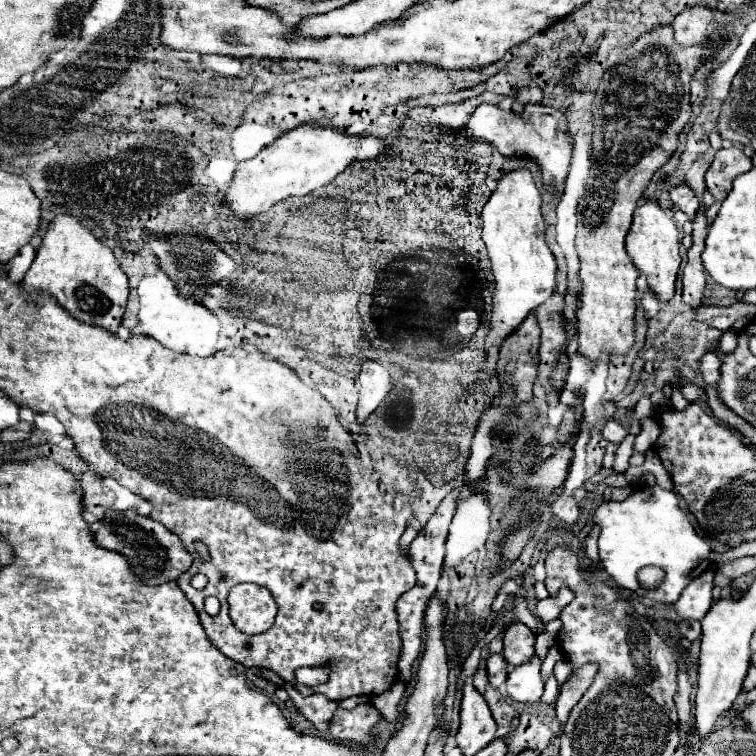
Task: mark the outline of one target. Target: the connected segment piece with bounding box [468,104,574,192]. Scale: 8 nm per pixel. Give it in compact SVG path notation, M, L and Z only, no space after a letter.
M480 104L476 112L472 114L468 128L472 136L492 142L502 156L530 158L532 162L536 162L542 172L544 188L554 190L554 192L564 190L564 180L568 174L574 142L568 132L566 116L562 112L542 106L542 104L526 104L524 112L518 114L518 112L504 112L502 108L492 106L492 104Z

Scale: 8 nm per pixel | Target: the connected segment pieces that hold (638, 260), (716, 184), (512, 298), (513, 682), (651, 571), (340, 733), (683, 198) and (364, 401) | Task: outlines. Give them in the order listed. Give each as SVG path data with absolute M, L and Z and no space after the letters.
M648 200L632 214L632 226L626 236L626 252L632 258L640 274L646 276L648 288L660 302L668 302L674 296L674 282L680 268L680 238L676 222L654 202Z
M742 146L722 148L716 152L716 158L706 172L706 188L712 192L716 202L722 202L728 196L734 178L748 172L750 168L752 162L748 156L744 156Z
M516 170L498 180L498 186L482 210L482 240L488 250L488 258L494 274L490 332L484 342L484 356L488 362L488 374L496 374L494 362L506 336L510 336L524 318L548 300L554 292L556 262L550 248L544 242L544 220L540 214L540 190L528 170Z
M534 654L528 662L510 668L506 680L506 692L516 702L536 702L544 692L544 680L540 674L542 660Z
M646 566L638 572L638 582L642 582L644 588L658 588L662 580L664 580L664 570L660 570L660 568Z
M358 704L354 710L338 708L330 722L328 734L340 744L368 746L372 742L372 730L382 720L382 714L374 704Z
M672 186L670 188L670 198L690 220L694 220L694 216L700 212L702 204L700 204L698 196L688 186Z
M366 360L362 364L358 384L360 384L360 398L358 398L358 408L356 408L356 422L364 424L366 418L384 400L384 396L392 390L392 376L388 368L380 366L378 362Z

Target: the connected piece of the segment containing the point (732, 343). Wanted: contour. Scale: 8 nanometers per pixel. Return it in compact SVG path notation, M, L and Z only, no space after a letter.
M728 330L723 334L719 341L719 347L721 352L729 354L733 352L737 345L738 332Z

